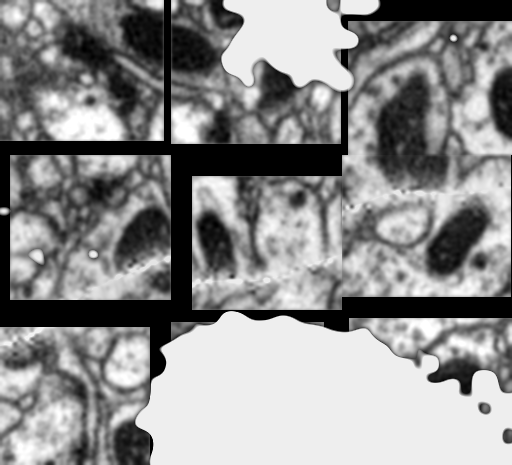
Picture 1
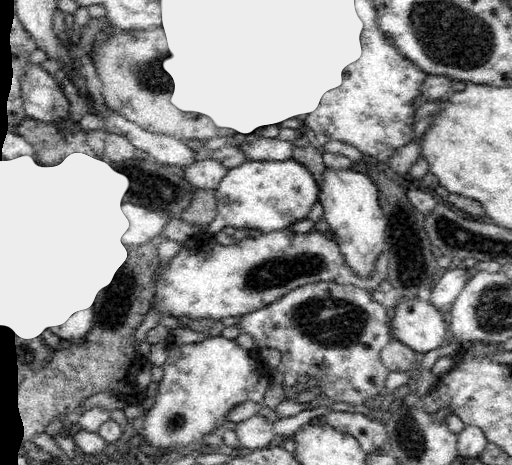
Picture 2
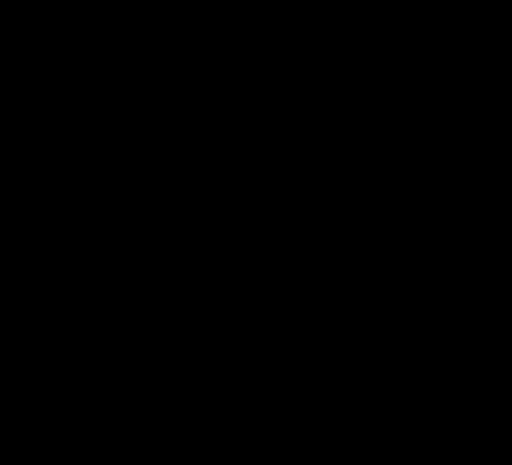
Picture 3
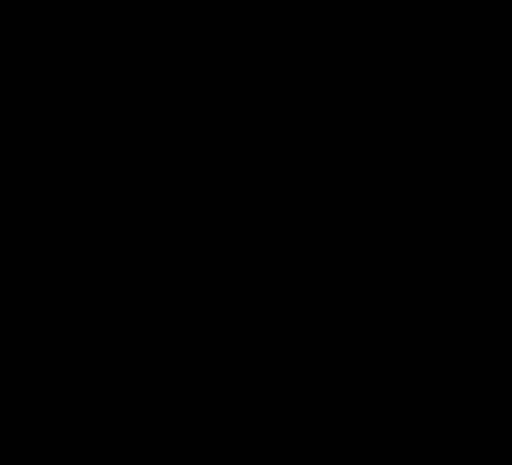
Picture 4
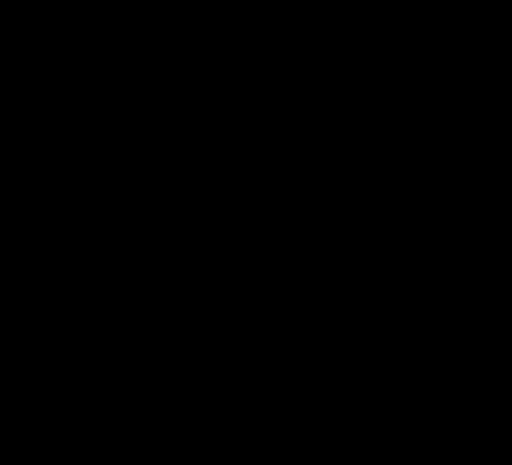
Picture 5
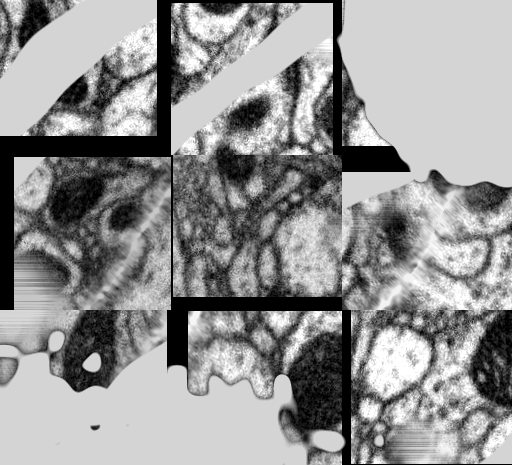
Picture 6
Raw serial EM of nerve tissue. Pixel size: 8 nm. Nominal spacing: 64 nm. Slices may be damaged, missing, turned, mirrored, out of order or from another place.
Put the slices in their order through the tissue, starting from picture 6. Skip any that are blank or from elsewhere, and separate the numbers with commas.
6, 1, 2

